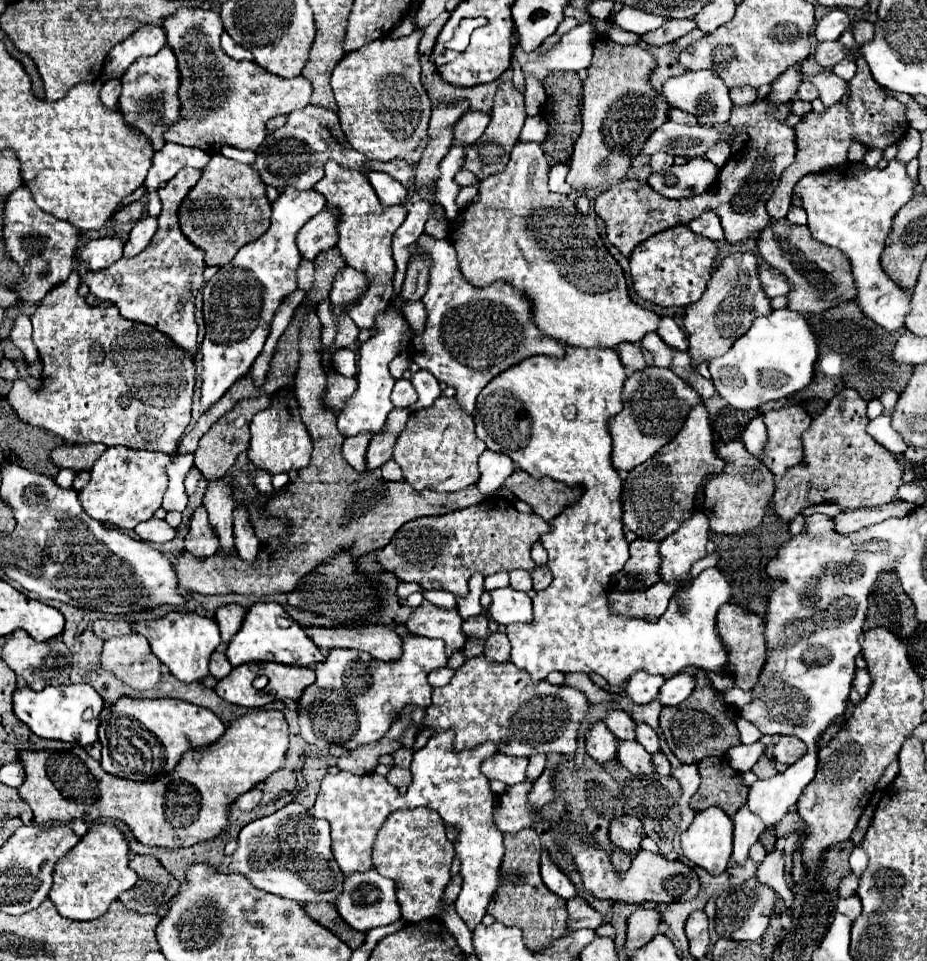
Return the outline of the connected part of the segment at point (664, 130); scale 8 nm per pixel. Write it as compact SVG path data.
M664 122L658 130L654 130L654 134L650 134L640 154L652 156L656 152L666 152L672 156L696 158L696 156L704 156L712 144L720 140L732 142L732 138L734 136L728 138L726 134L720 138L720 134L710 126L700 126L700 124L682 126L674 122Z

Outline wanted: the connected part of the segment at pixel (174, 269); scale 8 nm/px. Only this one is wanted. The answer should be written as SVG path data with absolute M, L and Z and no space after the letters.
M182 168L172 180L166 182L166 186L162 186L158 190L160 194L160 200L162 200L162 212L158 216L158 230L154 234L154 238L150 240L150 244L146 246L146 250L142 250L138 256L134 258L120 258L118 262L114 262L112 266L108 266L106 270L90 270L86 264L86 260L78 260L78 274L80 274L80 280L84 284L90 286L90 292L100 298L100 300L110 300L112 304L118 306L120 314L128 320L134 320L134 322L142 322L142 324L148 324L156 330L160 330L162 334L166 334L178 348L182 348L186 354L190 354L192 358L196 358L196 334L198 334L198 326L196 326L196 320L194 320L194 298L196 298L196 290L204 286L204 278L202 278L202 272L206 268L204 264L204 254L202 250L198 250L194 244L190 244L184 234L180 232L180 226L178 226L178 218L176 218L176 212L178 212L178 206L182 202L182 198L188 194L188 190L200 180L202 176L202 170L196 170L196 168Z

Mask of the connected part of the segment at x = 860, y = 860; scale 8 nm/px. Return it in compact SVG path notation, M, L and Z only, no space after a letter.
M854 846L852 854L850 854L850 868L852 868L852 872L860 876L860 874L864 872L866 864L868 864L868 856L866 856L866 852L864 852L860 846Z

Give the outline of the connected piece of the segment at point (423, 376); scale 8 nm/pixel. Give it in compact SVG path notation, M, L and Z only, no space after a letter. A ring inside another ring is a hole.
M418 370L418 372L412 376L412 384L414 384L416 392L418 392L416 404L410 406L412 412L414 412L414 410L420 410L420 408L426 408L426 406L432 406L434 400L442 394L438 380L436 380L432 374L424 372L424 370Z

